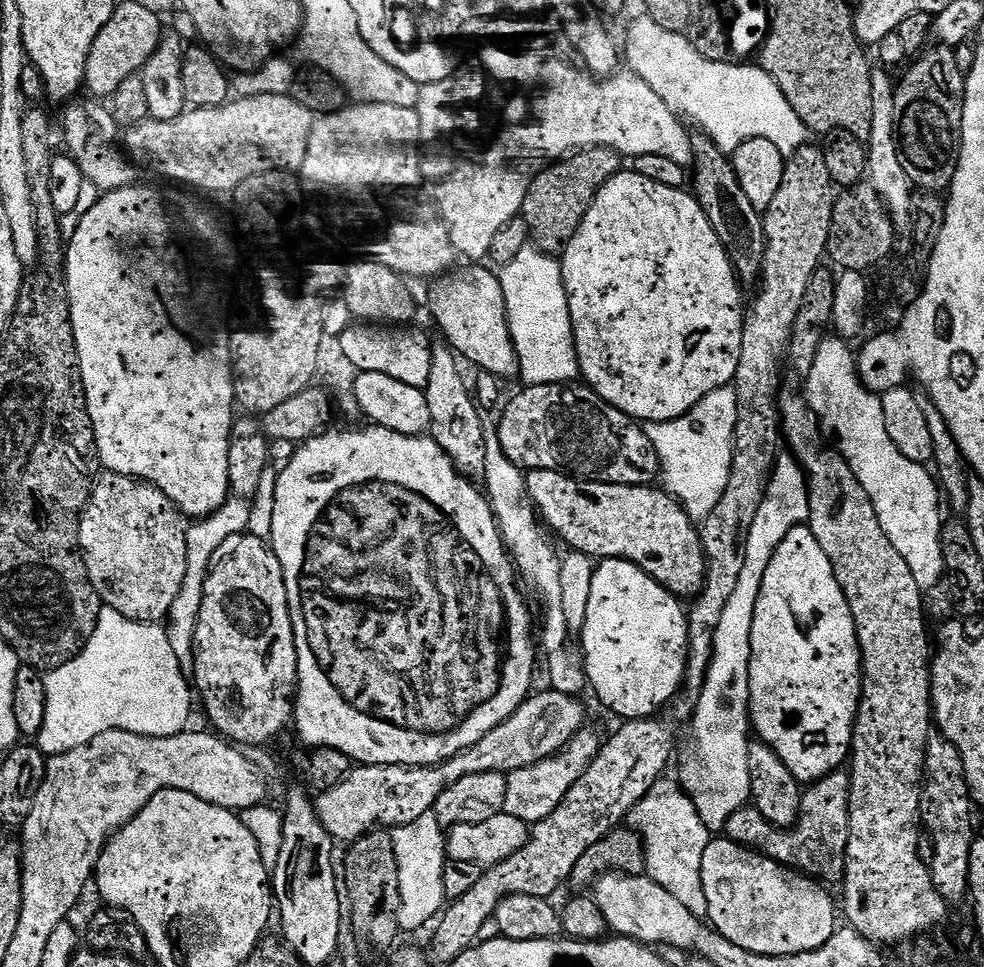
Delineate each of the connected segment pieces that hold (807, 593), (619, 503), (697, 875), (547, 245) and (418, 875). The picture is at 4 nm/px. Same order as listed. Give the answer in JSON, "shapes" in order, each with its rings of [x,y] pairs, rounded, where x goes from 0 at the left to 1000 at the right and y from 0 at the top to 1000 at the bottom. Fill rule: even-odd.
{"shapes":[[[[814,544],[803,548],[799,556],[795,556],[795,565],[787,569],[787,577],[783,577],[783,585],[778,585],[778,594],[774,598],[774,610],[770,614],[770,627],[766,627],[766,647],[762,656],[762,726],[760,738],[762,753],[770,760],[771,768],[783,771],[795,788],[799,788],[799,796],[807,800],[814,812],[826,811],[836,802],[851,797],[854,790],[863,785],[866,777],[866,756],[870,753],[870,736],[874,732],[874,708],[876,692],[874,690],[874,665],[868,647],[868,639],[864,635],[864,627],[860,623],[860,614],[856,614],[856,606],[852,606],[852,598],[848,598],[848,589],[843,585],[843,577],[839,577],[835,565],[831,565],[831,556],[827,556],[824,546]]],[[[543,485],[536,489],[537,510],[552,541],[566,550],[582,571],[611,579],[638,579],[648,585],[665,602],[688,618],[706,618],[715,609],[715,566],[708,543],[695,531],[687,517],[667,503],[642,504],[592,497],[570,488]]],[[[673,805],[660,817],[657,825],[644,834],[637,851],[654,869],[659,907],[669,912],[673,920],[685,925],[685,929],[689,929],[701,945],[715,949],[718,948],[720,938],[717,920],[713,920],[713,887],[722,861],[713,846],[709,846],[709,838],[702,825],[686,806],[679,806]]],[[[591,153],[588,157],[583,157],[580,161],[557,171],[553,177],[545,181],[535,201],[533,212],[528,214],[528,223],[537,235],[540,255],[558,263],[572,262],[579,246],[583,246],[587,234],[591,234],[591,225],[596,225],[596,217],[600,217],[608,196],[612,196],[612,192],[616,192],[616,188],[620,188],[620,184],[624,184],[632,176],[630,169],[632,169],[630,158],[619,153]]],[[[438,839],[422,850],[397,857],[400,883],[407,907],[407,941],[404,951],[408,963],[425,962],[436,956],[450,942],[451,930],[449,900],[454,889],[454,870],[450,856]]]]}

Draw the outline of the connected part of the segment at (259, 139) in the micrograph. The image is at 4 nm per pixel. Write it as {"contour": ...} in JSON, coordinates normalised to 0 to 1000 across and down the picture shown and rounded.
{"contour":[[[262,97],[233,102],[221,112],[196,112],[169,125],[148,123],[129,133],[124,141],[124,153],[131,165],[143,175],[151,174],[179,190],[200,194],[203,199],[239,200],[250,184],[271,178],[304,179],[311,165],[315,134],[322,121],[296,97]]]}

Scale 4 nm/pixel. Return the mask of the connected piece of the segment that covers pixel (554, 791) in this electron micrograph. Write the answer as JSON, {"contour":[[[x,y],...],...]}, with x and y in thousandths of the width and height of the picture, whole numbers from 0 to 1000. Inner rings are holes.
{"contour":[[[595,751],[567,780],[546,790],[515,799],[511,840],[526,846],[532,852],[538,854],[559,846],[559,842],[567,838],[567,829],[575,825],[575,817],[579,817],[579,813],[583,813],[583,809],[587,809],[587,805],[596,800],[596,792],[604,788],[611,768],[612,761],[609,761],[601,751]]]}

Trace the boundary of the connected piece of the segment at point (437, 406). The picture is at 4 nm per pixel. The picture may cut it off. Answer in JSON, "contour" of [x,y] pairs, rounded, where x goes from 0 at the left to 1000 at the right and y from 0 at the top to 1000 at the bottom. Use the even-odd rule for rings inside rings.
{"contour":[[[444,355],[437,370],[437,391],[431,403],[431,411],[437,424],[437,450],[466,486],[467,491],[481,498],[491,497],[494,490],[493,431],[486,421],[478,397],[467,386],[468,373],[454,355]]]}

